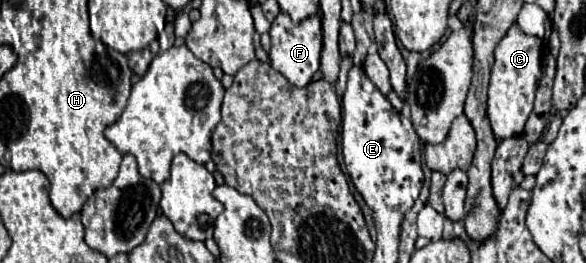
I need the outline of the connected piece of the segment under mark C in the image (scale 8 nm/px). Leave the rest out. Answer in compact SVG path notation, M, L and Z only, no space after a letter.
M516 22L498 42L494 50L496 60L492 66L488 88L488 118L496 140L522 134L526 120L534 108L536 90L540 86L538 82L542 78L542 52L544 52L544 40L524 34Z

